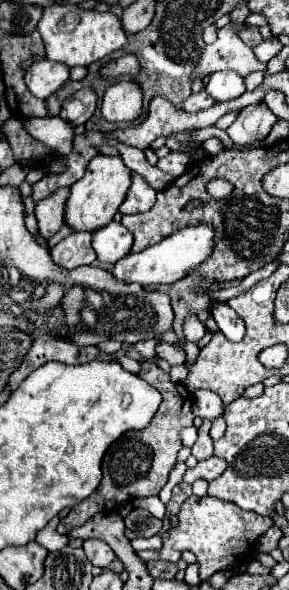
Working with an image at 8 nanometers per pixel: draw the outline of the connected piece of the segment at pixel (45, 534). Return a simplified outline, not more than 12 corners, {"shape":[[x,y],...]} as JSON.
{"shape":[[54,517],[36,535],[49,552],[59,552],[68,537],[57,533]]}

